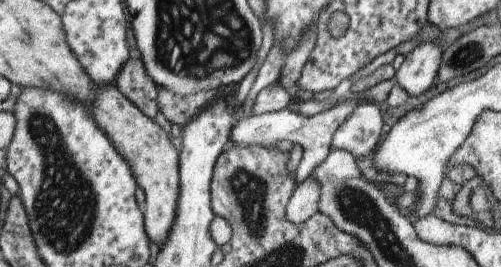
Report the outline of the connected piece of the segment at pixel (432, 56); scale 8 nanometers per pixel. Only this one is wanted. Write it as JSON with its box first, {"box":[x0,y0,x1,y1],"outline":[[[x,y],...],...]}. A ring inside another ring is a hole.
{"box":[394,42,443,96],"outline":[[[423,42],[404,55],[403,61],[394,72],[395,82],[408,96],[425,92],[439,70],[443,51],[433,42]]]}

